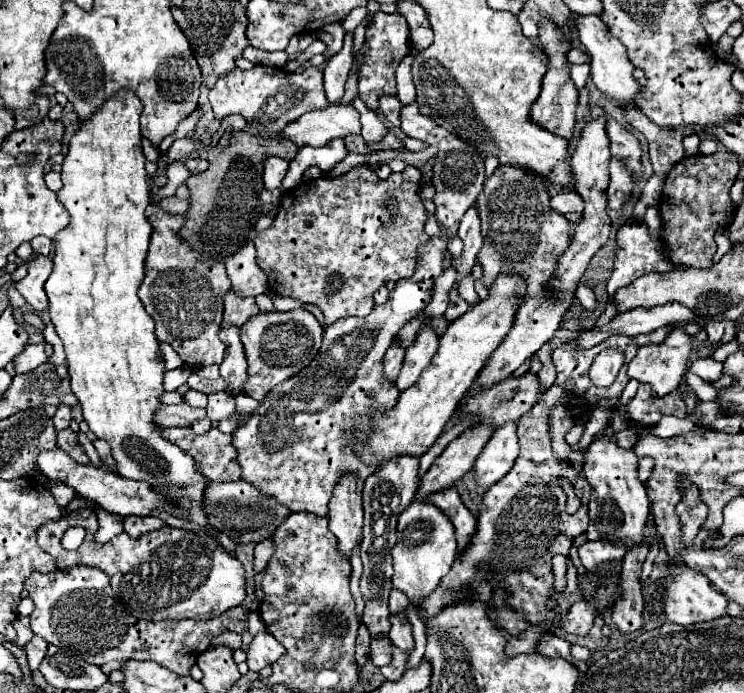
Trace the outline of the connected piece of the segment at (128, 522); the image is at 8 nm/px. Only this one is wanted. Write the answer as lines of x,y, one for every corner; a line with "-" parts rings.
124,518
124,530
132,536
138,538
150,530
162,528
164,522
160,518

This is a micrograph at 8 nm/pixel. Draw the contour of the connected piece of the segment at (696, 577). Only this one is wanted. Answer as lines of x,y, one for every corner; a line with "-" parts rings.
668,564
666,566
670,572
678,570
676,576
666,576
666,582
662,578
660,586
666,588
666,598
664,598
664,614
670,622
674,624
696,624
696,622
708,622
714,620
718,616
726,614
726,606
728,606
728,598
720,592
716,592
712,588
712,584
706,580
704,574
696,574
694,570
690,570
684,564

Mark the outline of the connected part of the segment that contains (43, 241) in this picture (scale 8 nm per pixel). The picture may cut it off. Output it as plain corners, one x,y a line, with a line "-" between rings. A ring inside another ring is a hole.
37,236
30,243
33,250
43,256
48,256
52,250
53,241
46,236

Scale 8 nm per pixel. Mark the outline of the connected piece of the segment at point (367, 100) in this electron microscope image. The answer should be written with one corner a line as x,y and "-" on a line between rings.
376,12
370,26
366,28
366,42
356,54
358,58
358,66
356,66
358,96
364,100
364,104
370,110
374,112
378,110
380,96
396,96
394,72
396,72
396,66
402,62
402,58
410,54
410,50
412,50
412,44
410,44
410,32
408,32
406,20
398,16
396,12
394,14

